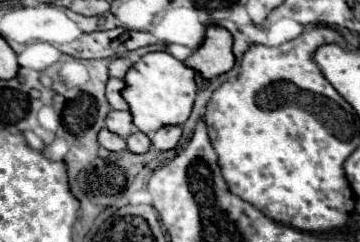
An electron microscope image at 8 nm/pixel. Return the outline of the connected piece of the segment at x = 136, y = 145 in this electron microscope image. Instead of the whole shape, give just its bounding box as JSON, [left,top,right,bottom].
[127,131,151,153]

